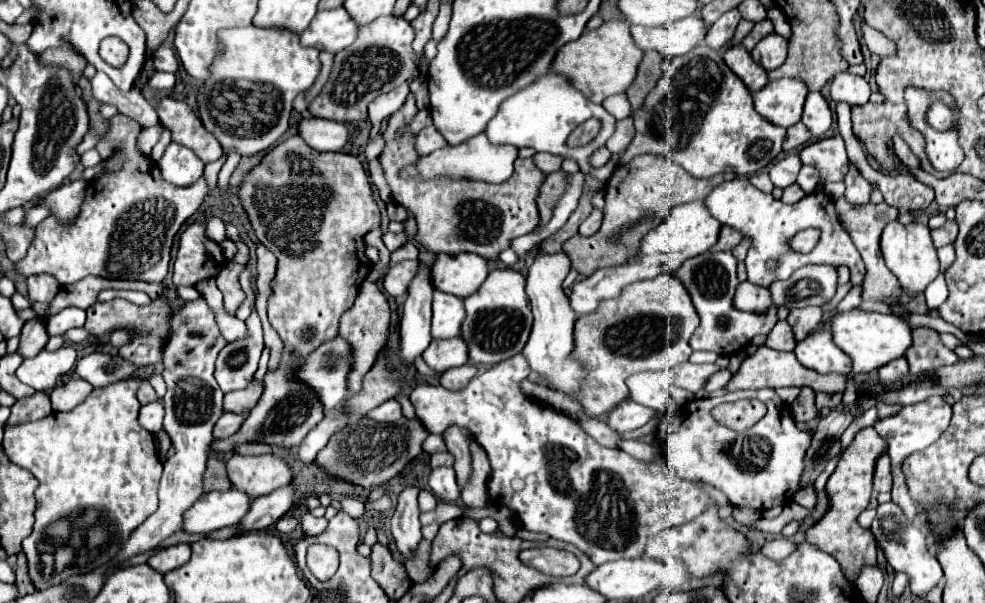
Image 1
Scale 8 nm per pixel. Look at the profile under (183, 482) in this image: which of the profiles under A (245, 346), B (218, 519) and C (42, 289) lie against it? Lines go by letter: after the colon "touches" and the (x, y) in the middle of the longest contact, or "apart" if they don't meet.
A: touches (214, 370)
B: touches (187, 509)
C: apart

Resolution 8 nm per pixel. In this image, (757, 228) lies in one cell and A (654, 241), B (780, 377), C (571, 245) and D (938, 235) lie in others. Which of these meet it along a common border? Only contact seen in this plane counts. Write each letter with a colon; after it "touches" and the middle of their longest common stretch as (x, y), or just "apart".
A: touches (711, 213)
B: apart
C: touches (719, 184)
D: apart

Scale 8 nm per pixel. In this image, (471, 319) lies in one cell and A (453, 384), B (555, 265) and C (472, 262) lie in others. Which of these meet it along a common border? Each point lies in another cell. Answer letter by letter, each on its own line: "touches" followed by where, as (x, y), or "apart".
A: touches (473, 364)
B: touches (531, 312)
C: touches (480, 284)

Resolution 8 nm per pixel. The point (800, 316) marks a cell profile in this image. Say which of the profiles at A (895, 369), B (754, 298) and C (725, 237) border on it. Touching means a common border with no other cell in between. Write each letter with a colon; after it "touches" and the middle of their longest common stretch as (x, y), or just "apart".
A: apart
B: apart
C: apart

